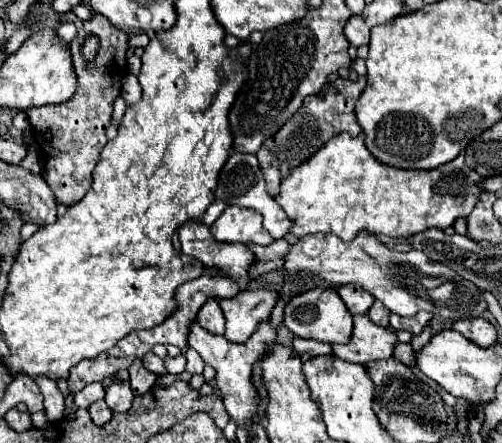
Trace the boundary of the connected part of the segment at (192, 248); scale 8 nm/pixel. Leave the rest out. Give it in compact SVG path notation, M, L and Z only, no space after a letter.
M186 221L178 229L182 253L206 263L206 267L220 267L224 275L238 281L240 289L248 285L248 267L254 257L246 245L230 245L212 239L210 229L202 221Z

